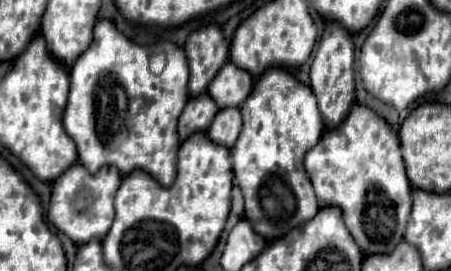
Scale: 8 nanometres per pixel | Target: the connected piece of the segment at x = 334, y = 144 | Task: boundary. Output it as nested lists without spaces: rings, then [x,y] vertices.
[[[354,104],[350,116],[346,116],[346,120],[338,128],[324,130],[320,142],[314,148],[310,148],[310,152],[306,152],[304,168],[314,184],[320,206],[342,208],[346,226],[364,254],[390,252],[398,242],[404,240],[404,230],[412,208],[412,184],[410,180],[406,180],[400,138],[376,110]]]

